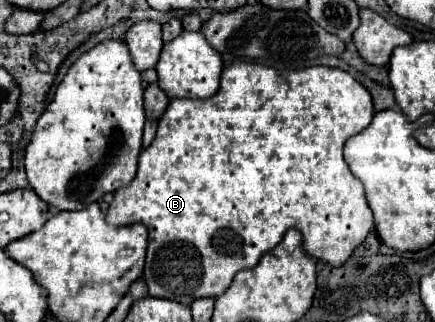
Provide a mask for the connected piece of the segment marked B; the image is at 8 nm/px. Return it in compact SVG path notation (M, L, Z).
M250 62L230 64L224 68L220 90L214 96L204 98L204 100L180 98L180 100L170 102L168 110L158 120L156 138L138 156L136 178L128 186L122 186L120 190L114 192L114 200L110 202L110 208L106 212L106 222L112 226L126 226L126 224L140 222L148 228L148 252L146 252L146 266L144 266L144 280L148 282L148 292L156 298L168 298L180 304L190 304L192 300L202 298L202 296L216 298L224 294L232 278L236 276L236 272L244 268L254 268L258 260L282 240L282 234L288 228L296 228L302 232L304 250L310 256L314 256L316 260L334 264L334 266L342 266L352 254L352 250L364 242L364 238L374 226L372 210L366 202L362 182L350 174L350 168L342 156L342 146L350 136L362 132L370 124L372 116L374 116L374 106L372 106L370 92L344 70L328 68L328 66L310 66L304 70L282 70L280 72L280 70L274 70L262 64L250 64Z

